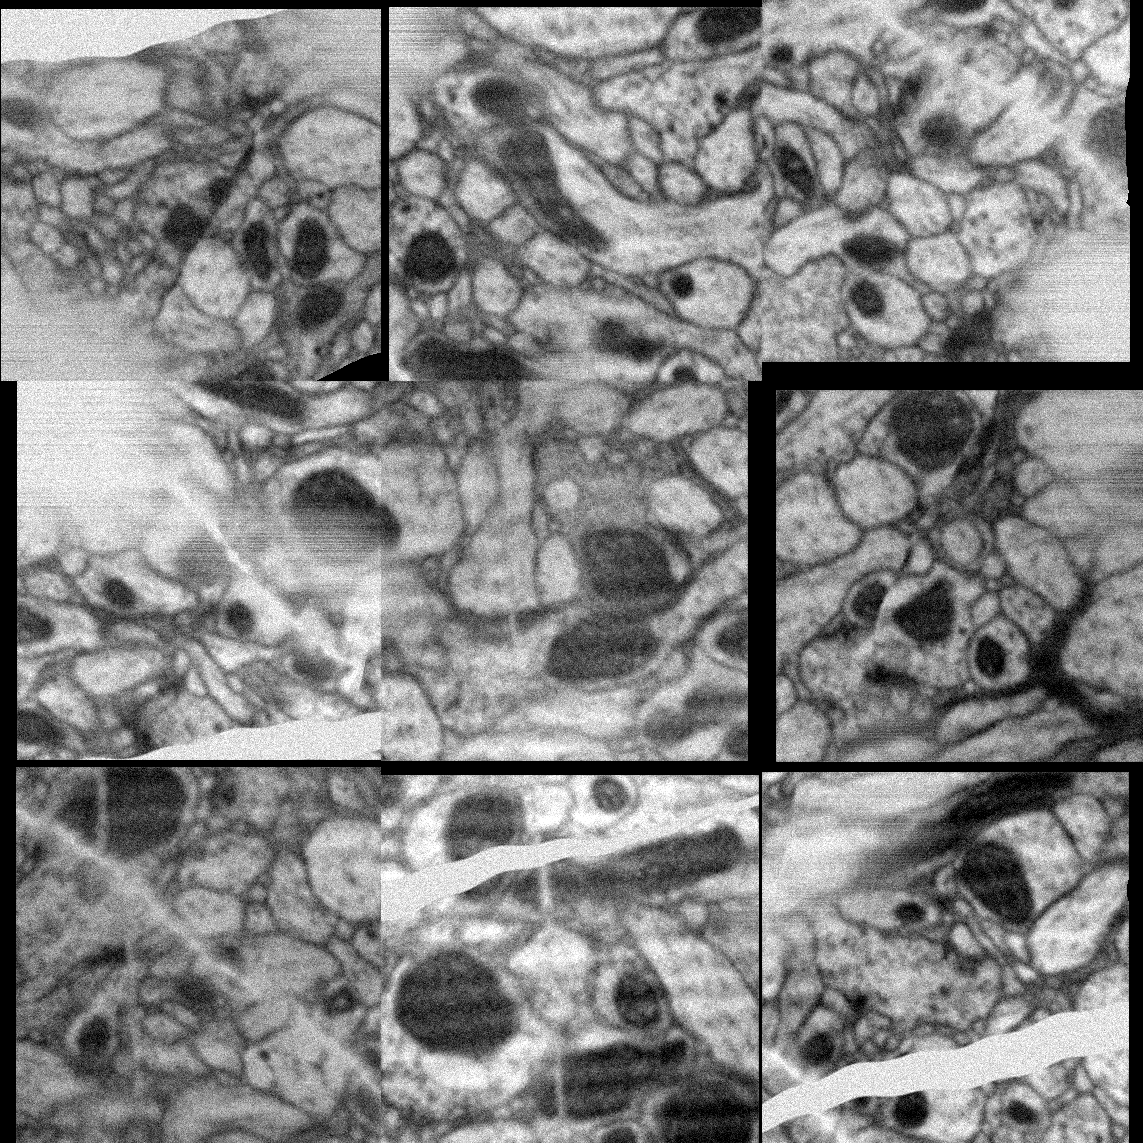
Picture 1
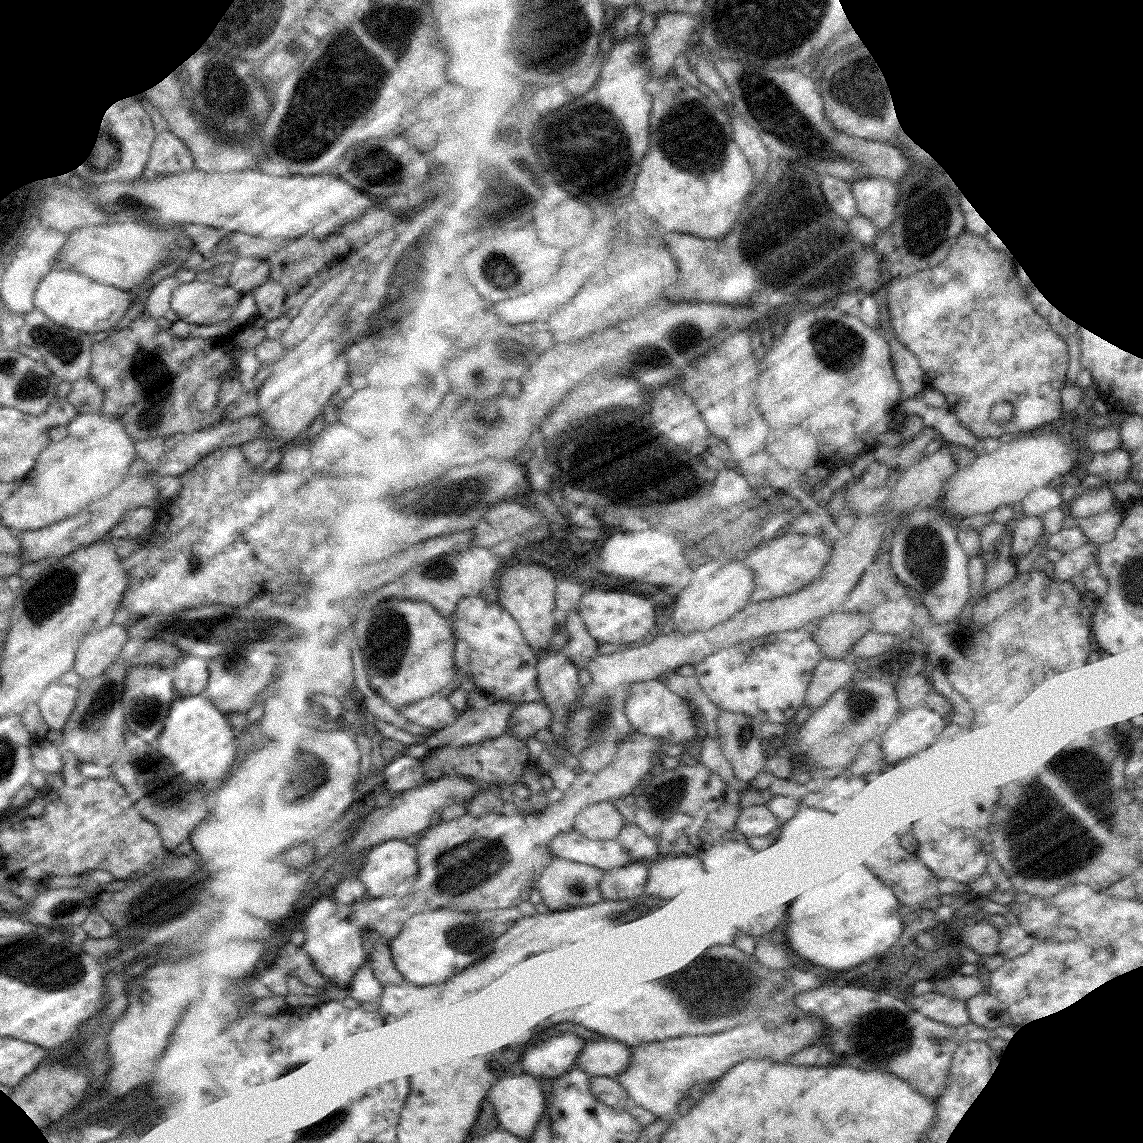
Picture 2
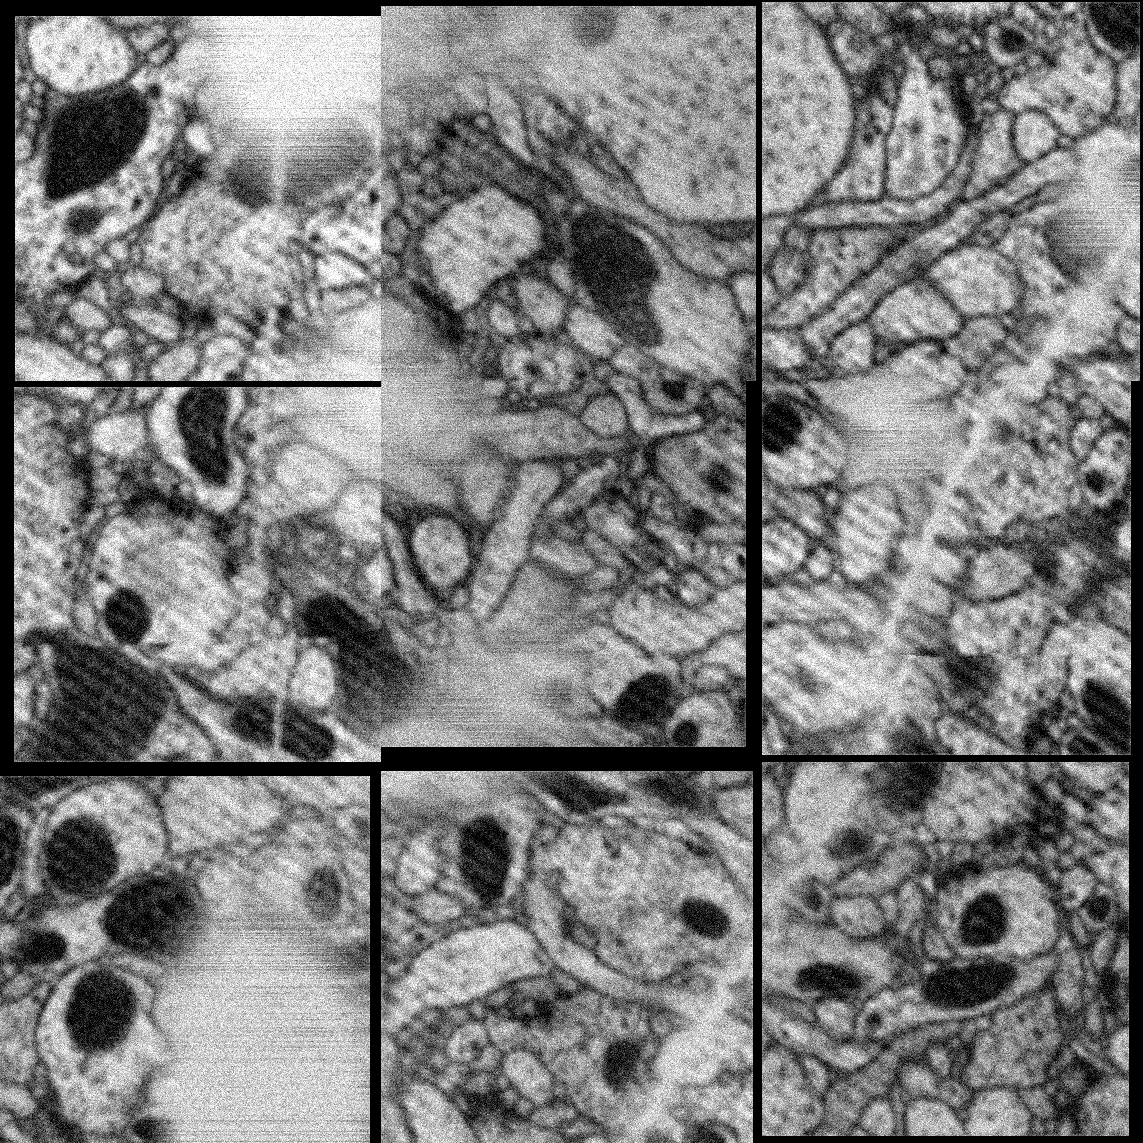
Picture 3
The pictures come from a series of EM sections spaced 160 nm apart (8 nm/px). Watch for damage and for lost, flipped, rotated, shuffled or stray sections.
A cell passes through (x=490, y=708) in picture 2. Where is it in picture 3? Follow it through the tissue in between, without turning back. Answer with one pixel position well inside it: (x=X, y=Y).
(x=574, y=559)

